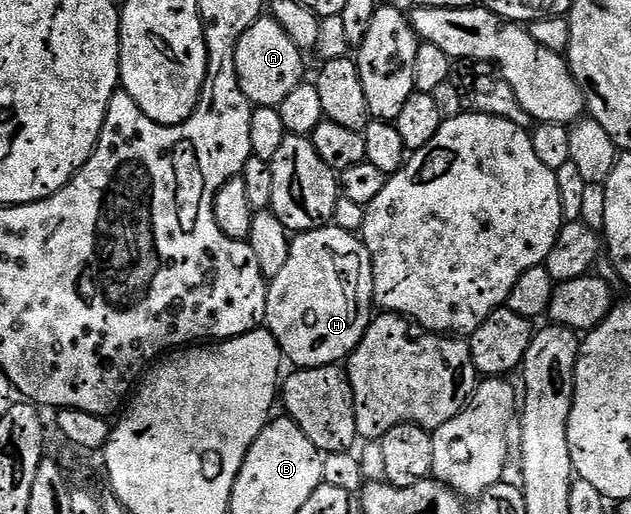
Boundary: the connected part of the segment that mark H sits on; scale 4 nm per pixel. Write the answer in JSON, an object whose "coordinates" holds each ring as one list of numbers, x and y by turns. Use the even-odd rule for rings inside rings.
{"coordinates":[[334,224,319,226,316,230,296,233,291,238,289,260,285,260,285,268,281,268,281,272,270,279,267,287,265,326,277,340,284,359,290,365,292,362,292,367,308,370,318,366,334,366,350,359,352,352,359,346,359,341,371,324,374,300,371,254,362,237]]}

